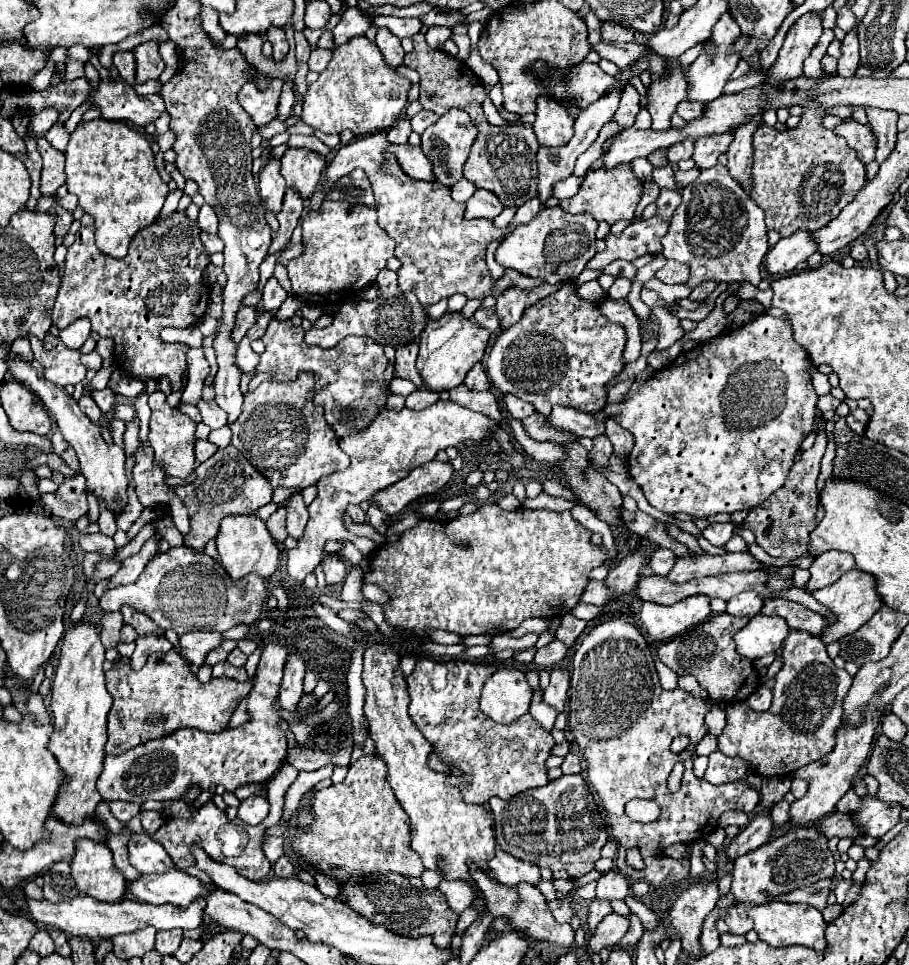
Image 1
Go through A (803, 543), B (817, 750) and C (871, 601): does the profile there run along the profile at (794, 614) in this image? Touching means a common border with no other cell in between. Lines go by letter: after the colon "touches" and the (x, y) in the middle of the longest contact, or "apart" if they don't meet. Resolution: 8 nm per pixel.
A: apart
B: touches (805, 632)
C: touches (823, 630)

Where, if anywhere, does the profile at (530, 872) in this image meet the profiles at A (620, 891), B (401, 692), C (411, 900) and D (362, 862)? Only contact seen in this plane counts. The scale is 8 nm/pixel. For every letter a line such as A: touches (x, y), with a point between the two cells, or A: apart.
A: apart
B: touches (488, 859)
C: apart
D: apart

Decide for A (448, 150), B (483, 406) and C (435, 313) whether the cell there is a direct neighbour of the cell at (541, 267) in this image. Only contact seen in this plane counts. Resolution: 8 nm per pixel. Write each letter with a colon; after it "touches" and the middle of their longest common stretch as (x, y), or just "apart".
A: apart
B: apart
C: apart

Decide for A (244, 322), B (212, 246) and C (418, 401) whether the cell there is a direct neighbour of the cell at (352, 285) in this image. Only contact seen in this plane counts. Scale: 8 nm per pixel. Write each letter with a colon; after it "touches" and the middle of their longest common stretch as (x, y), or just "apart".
A: apart
B: apart
C: apart

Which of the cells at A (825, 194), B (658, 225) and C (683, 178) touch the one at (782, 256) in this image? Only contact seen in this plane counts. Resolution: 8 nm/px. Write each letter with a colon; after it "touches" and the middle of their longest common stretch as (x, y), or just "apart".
A: touches (798, 232)
B: apart
C: apart

